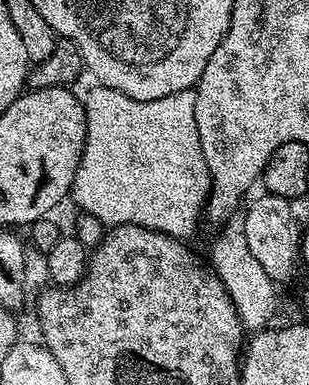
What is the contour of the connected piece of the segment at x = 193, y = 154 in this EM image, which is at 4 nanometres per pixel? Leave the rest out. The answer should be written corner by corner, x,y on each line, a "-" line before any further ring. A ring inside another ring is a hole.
100,84
90,85
90,90
83,94
83,101
85,103
85,147
81,153
81,163
75,172
75,180
73,181
73,188
71,191
71,202
74,202
79,209
85,214
90,214
97,222
106,222
106,227
112,228
115,226
142,226
149,228
155,232
163,232
172,238
180,238
182,240
188,239
188,234
192,232
197,226
197,221
202,221
203,211
206,202
209,201
209,192
211,189
211,179
209,177
209,169
207,168
207,160
203,160
203,148
199,144
199,128
195,124
195,96
197,95
196,89
184,90
183,92
175,92
171,96
163,96
163,100
135,100
131,96
123,96
123,92
119,92
115,88
107,88

